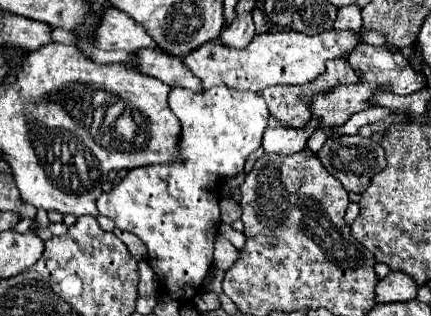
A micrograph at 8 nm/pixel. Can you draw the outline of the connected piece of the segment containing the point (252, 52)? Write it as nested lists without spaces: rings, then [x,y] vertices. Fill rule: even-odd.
[[[289,29],[283,33],[255,35],[245,49],[205,43],[199,49],[191,51],[183,59],[183,63],[201,79],[205,89],[223,83],[233,89],[261,93],[265,87],[271,87],[271,85],[311,83],[317,75],[325,71],[325,61],[345,57],[361,43],[363,43],[361,35],[357,31],[347,31],[347,29],[331,29],[313,37]]]

